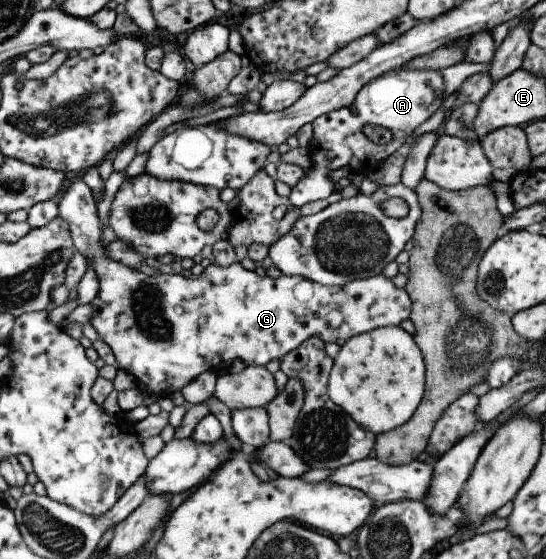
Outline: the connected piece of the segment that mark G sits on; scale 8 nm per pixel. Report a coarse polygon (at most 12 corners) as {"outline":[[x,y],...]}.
{"outline":[[90,189],[57,215],[99,283],[89,324],[157,398],[234,359],[398,326],[382,274],[338,288],[104,253]]}

